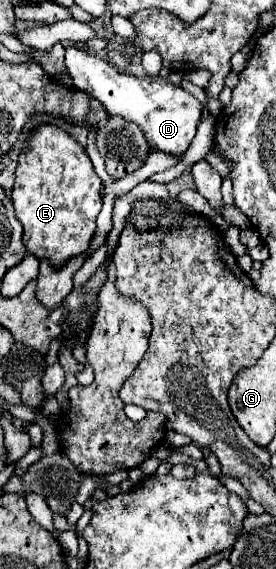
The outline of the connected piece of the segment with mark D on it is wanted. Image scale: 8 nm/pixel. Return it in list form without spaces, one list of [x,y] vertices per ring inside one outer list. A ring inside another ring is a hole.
[[[67,48],[65,66],[67,74],[71,76],[71,84],[99,100],[107,116],[121,116],[125,122],[137,124],[151,152],[159,150],[175,156],[177,160],[185,154],[201,120],[201,104],[181,86],[173,86],[169,80],[137,78],[125,72],[117,72],[117,68],[109,62],[77,48]]]

